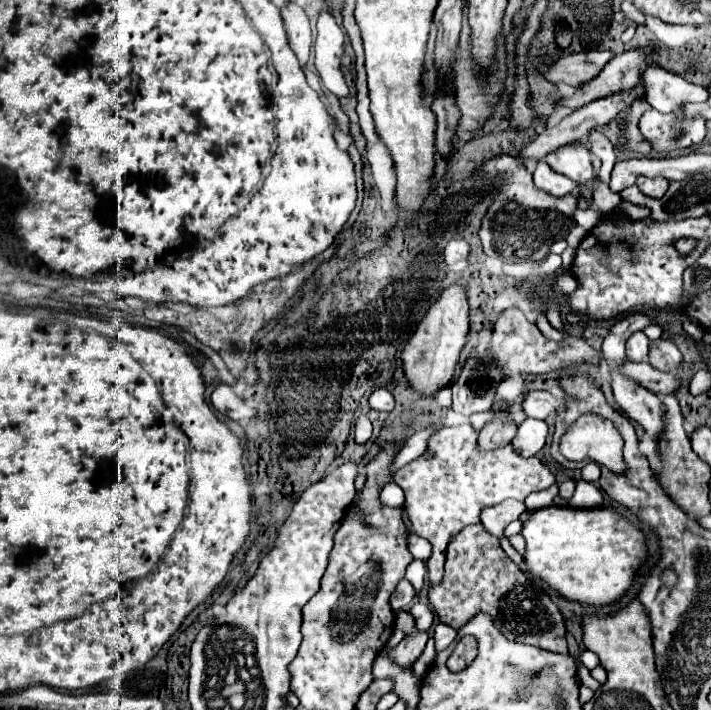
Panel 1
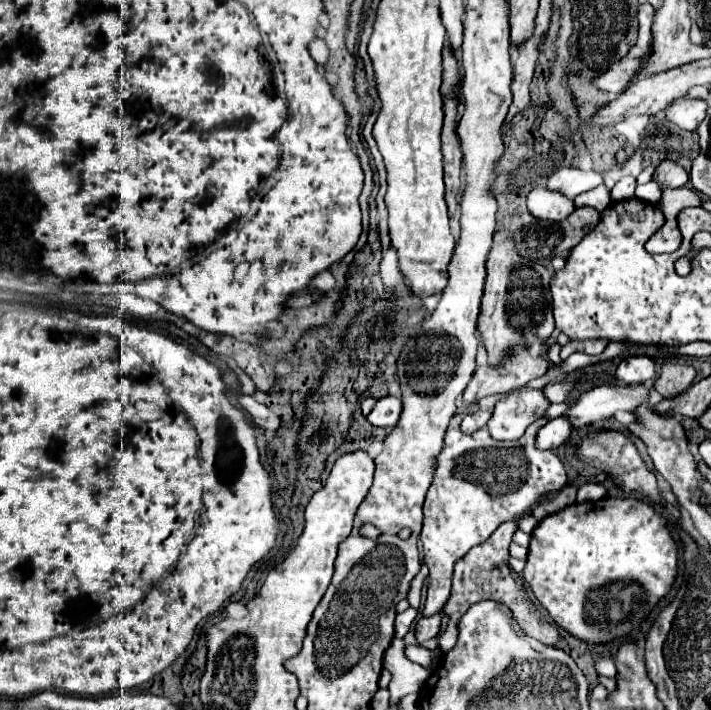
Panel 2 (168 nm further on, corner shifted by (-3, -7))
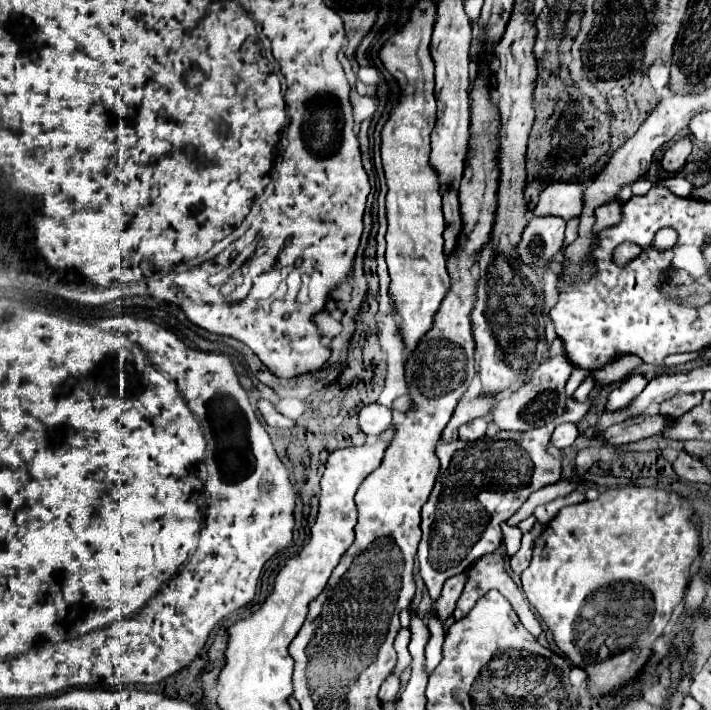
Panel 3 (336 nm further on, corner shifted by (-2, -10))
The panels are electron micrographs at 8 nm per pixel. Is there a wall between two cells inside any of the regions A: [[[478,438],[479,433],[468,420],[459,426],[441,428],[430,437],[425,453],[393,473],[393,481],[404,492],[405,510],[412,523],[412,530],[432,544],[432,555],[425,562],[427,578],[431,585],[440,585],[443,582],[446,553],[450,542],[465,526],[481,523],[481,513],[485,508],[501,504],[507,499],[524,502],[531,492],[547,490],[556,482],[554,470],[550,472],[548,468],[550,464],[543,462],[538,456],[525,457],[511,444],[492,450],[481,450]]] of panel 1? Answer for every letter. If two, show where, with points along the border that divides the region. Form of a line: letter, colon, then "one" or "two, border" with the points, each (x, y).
A: one

